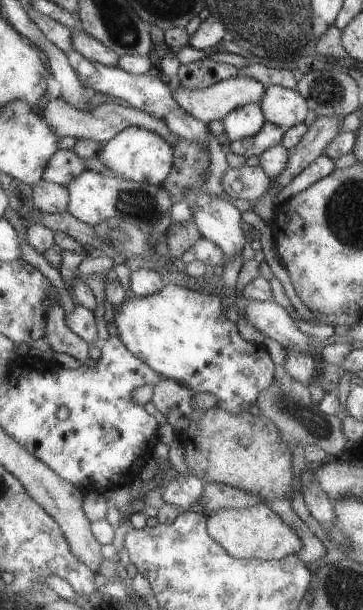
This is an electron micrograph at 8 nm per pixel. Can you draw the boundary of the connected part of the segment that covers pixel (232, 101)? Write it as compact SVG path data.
M236 75L201 90L191 90L180 85L173 94L192 117L208 124L214 119L221 120L223 115L235 107L258 104L264 90L265 87L259 81Z

